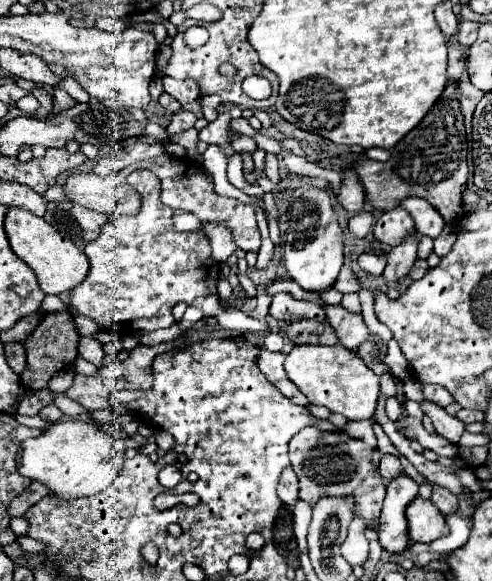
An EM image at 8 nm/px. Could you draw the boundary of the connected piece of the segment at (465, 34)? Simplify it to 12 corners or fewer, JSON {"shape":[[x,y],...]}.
{"shape":[[460,23],[458,41],[470,47],[476,41],[476,25]]}

